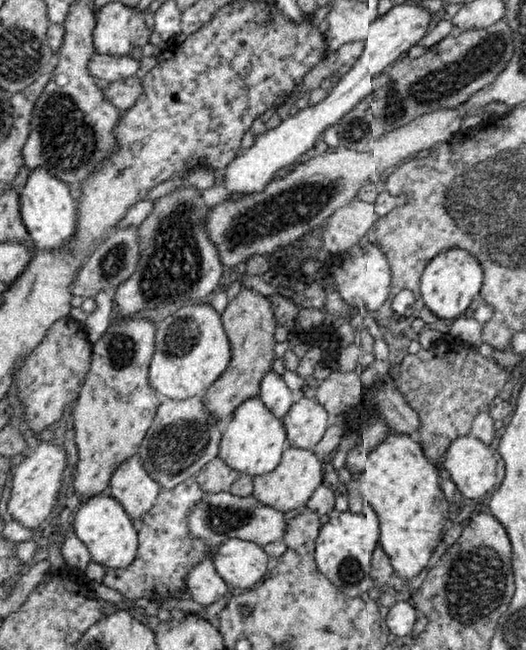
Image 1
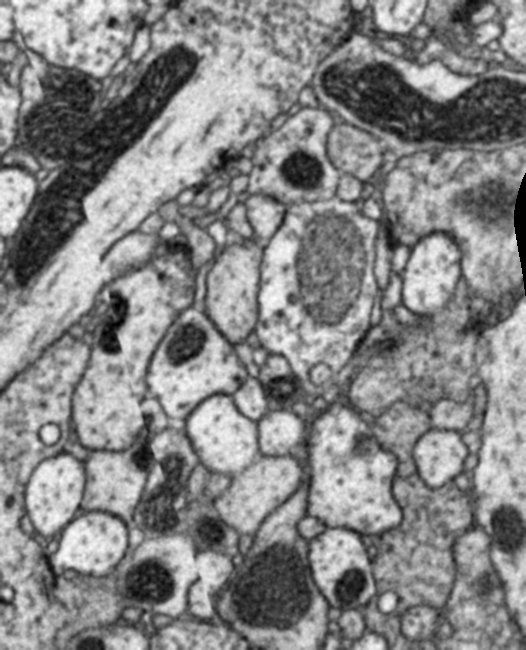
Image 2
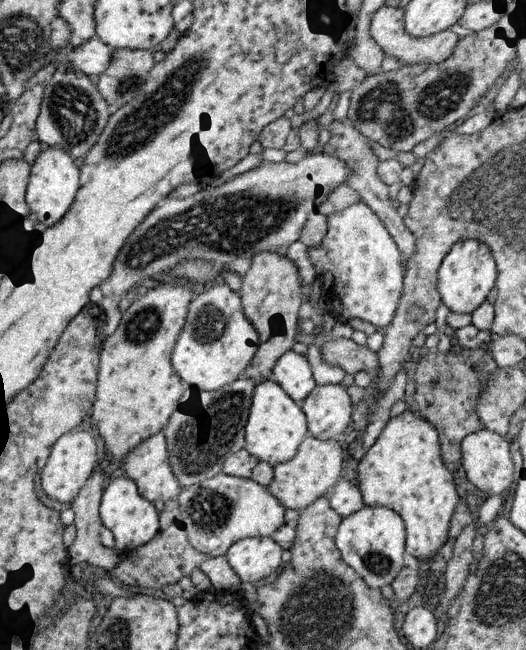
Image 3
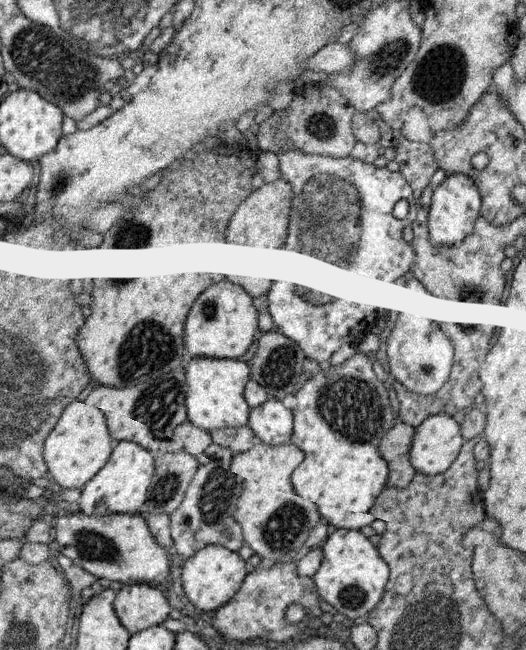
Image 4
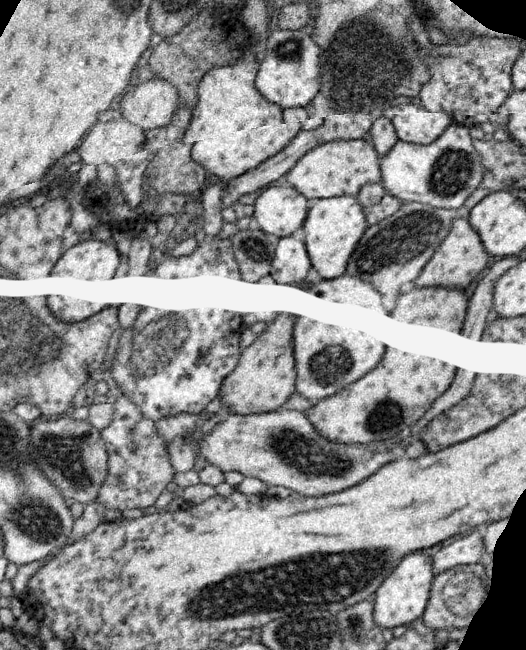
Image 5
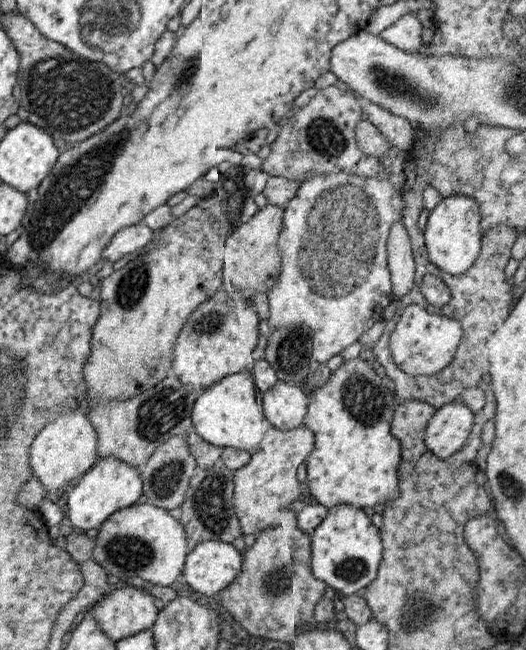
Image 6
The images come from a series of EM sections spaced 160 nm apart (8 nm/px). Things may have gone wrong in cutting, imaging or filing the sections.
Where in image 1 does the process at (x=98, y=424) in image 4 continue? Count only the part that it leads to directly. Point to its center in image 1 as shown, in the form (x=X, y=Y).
(x=36, y=482)

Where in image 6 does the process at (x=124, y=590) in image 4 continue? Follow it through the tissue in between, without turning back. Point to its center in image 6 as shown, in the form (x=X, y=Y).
(x=127, y=611)

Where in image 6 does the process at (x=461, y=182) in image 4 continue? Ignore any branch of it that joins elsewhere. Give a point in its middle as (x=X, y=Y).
(x=453, y=237)

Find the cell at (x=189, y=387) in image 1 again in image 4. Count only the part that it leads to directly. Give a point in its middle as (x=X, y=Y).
(x=223, y=323)

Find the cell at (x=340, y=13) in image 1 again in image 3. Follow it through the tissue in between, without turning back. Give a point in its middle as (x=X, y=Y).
(x=387, y=29)

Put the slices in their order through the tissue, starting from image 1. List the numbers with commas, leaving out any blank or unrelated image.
1, 3, 5, 2, 6, 4

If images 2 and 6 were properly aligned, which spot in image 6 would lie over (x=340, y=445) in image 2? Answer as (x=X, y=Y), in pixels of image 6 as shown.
(x=353, y=423)

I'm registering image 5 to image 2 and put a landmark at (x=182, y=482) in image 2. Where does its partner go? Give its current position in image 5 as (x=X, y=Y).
(x=397, y=221)

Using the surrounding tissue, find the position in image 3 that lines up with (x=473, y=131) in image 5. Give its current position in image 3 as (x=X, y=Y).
(x=198, y=579)

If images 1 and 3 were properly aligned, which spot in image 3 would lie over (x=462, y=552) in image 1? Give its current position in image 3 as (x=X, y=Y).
(x=486, y=551)

